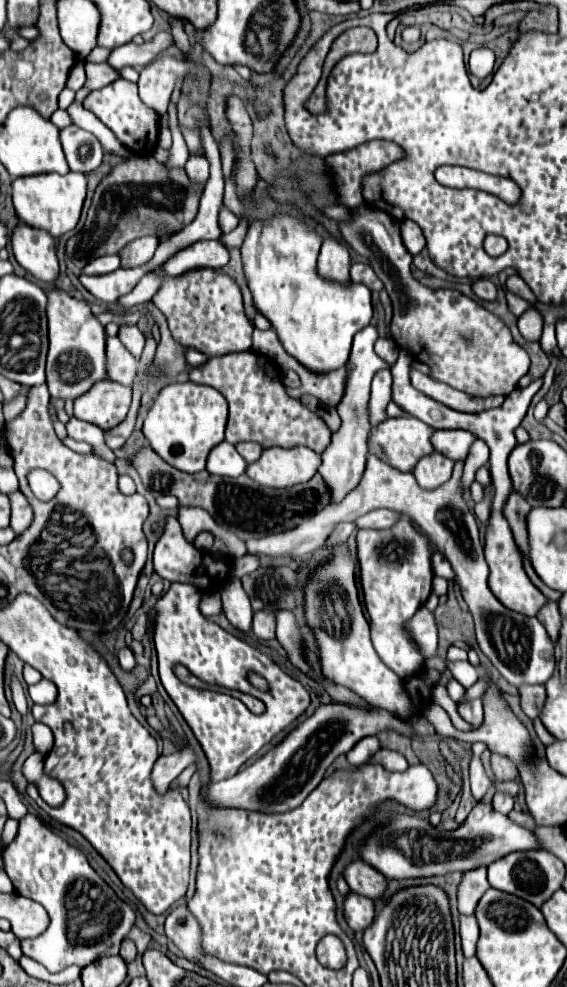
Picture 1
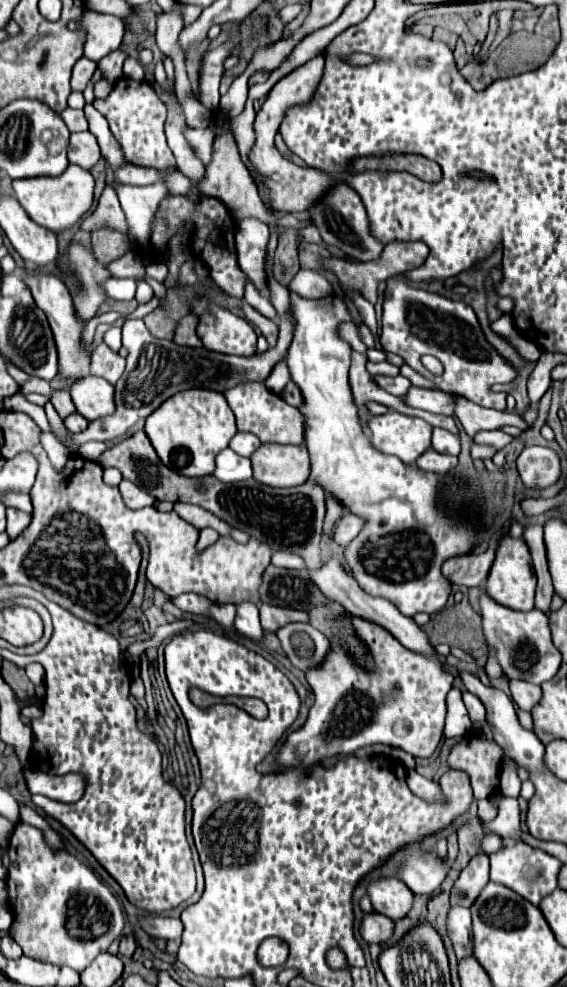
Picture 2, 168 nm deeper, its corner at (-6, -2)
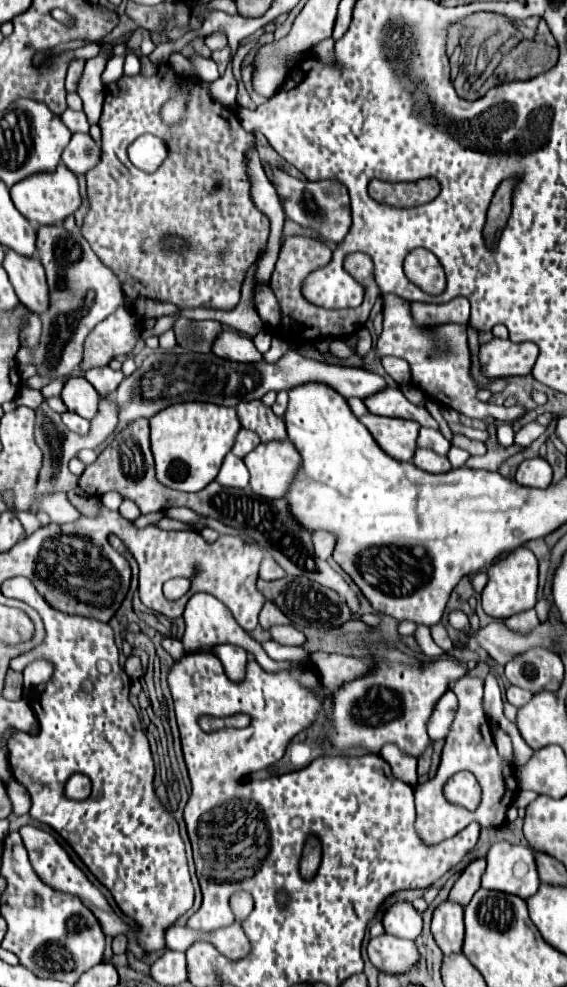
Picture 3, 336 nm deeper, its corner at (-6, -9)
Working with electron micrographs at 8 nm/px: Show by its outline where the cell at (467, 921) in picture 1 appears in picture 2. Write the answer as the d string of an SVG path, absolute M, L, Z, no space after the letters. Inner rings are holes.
M453 906L447 912L447 934L453 942L457 958L471 956L471 914L469 908Z

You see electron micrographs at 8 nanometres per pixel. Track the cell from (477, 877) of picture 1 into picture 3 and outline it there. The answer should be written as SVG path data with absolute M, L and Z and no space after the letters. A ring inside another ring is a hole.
M481 857L481 859L475 859L471 861L465 871L461 873L461 877L457 879L457 883L453 885L451 893L449 893L449 901L465 907L469 905L471 897L475 895L475 891L481 887L481 877L485 873L485 867L487 867L487 861Z

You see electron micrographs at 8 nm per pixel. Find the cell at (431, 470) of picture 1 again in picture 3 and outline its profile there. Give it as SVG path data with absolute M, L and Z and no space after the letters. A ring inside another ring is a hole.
M417 449L413 463L427 473L447 473L453 469L447 457L439 457L437 453L431 453L427 449Z

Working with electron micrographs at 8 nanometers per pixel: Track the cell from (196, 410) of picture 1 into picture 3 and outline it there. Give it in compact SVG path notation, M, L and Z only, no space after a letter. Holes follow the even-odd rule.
M179 403L163 409L159 415L151 417L151 451L155 457L157 479L177 491L199 491L215 481L223 457L231 451L233 441L241 429L237 421L237 413L233 407L219 407L215 403Z

